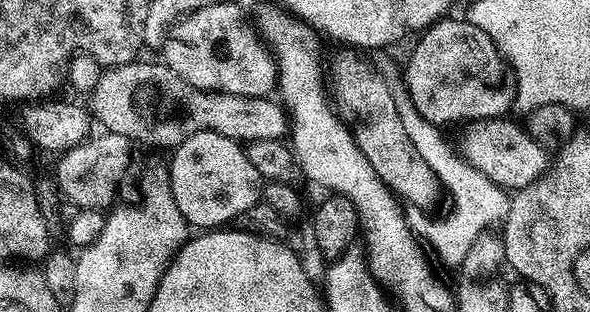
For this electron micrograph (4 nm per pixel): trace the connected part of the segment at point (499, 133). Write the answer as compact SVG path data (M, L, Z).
M499 118L483 120L471 128L474 128L470 132L470 152L468 151L471 163L502 188L527 188L547 175L552 164L551 157L550 160L546 157L549 156L547 149L536 143L523 125L521 128L520 125L513 124L510 118Z

